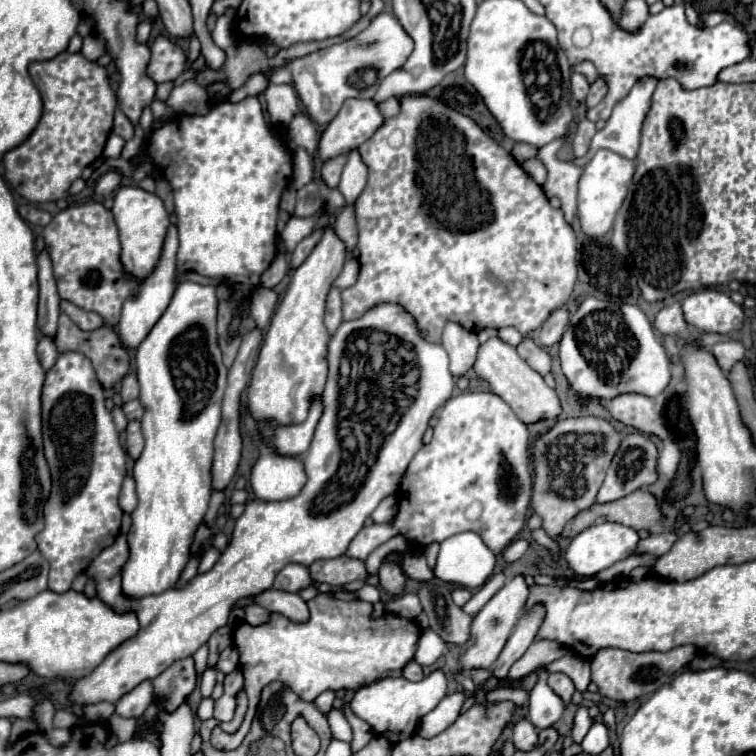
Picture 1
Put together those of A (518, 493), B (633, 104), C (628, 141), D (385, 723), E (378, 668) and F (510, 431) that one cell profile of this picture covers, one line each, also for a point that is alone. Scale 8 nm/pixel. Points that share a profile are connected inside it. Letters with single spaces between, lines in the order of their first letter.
A F
B C
D
E

